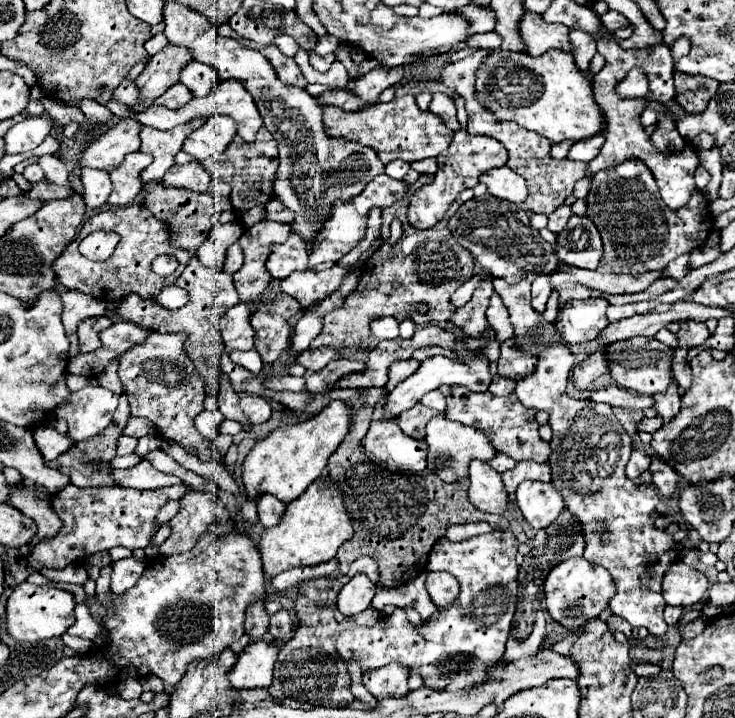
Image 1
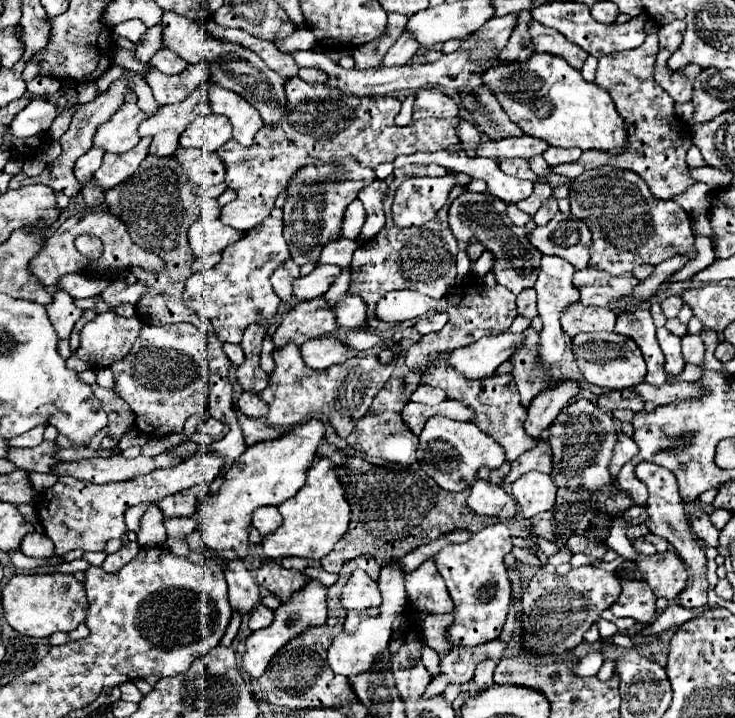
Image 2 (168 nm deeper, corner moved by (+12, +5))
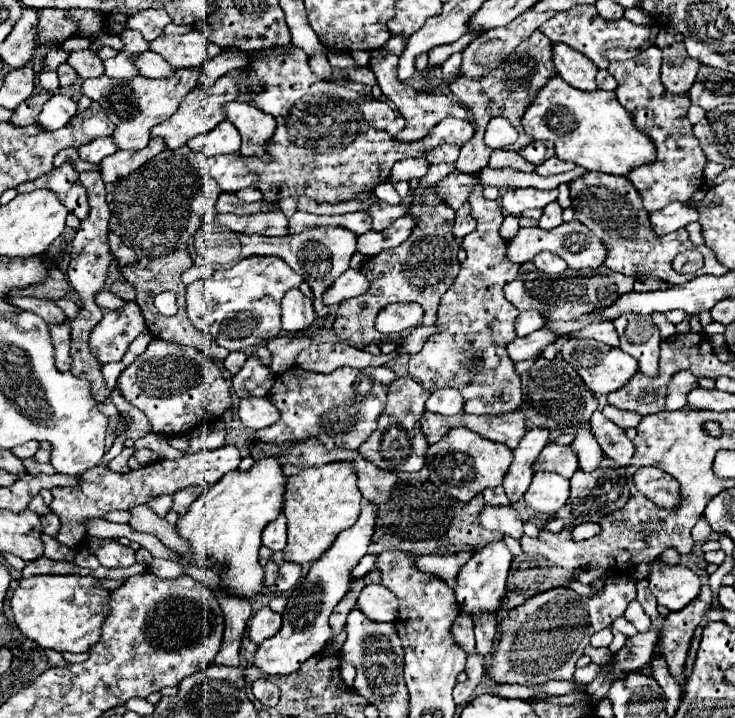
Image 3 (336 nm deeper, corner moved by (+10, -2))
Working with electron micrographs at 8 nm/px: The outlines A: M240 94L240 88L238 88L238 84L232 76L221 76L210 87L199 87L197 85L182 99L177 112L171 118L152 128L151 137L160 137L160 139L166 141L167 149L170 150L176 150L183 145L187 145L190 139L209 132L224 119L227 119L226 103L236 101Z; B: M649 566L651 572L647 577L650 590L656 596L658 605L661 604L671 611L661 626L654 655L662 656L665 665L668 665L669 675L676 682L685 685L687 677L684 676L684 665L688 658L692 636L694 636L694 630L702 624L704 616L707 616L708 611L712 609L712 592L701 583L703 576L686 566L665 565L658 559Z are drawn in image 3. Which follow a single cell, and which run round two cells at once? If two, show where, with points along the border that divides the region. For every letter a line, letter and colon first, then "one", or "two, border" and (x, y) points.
A: one
B: two, border (704, 587), (688, 604), (671, 612)

